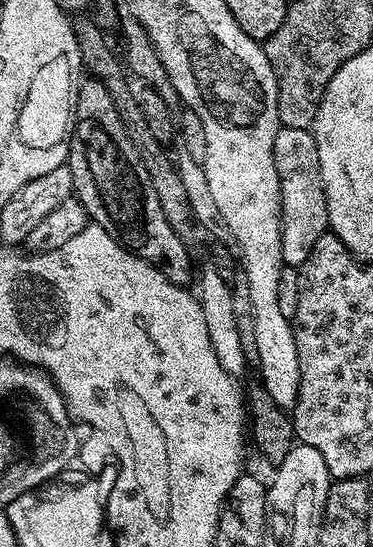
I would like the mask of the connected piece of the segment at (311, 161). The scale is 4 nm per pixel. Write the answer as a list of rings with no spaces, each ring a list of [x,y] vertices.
[[[280,128],[275,135],[275,167],[281,184],[281,250],[286,266],[296,266],[311,255],[311,247],[329,229],[325,192],[319,175],[319,155],[308,129]]]

